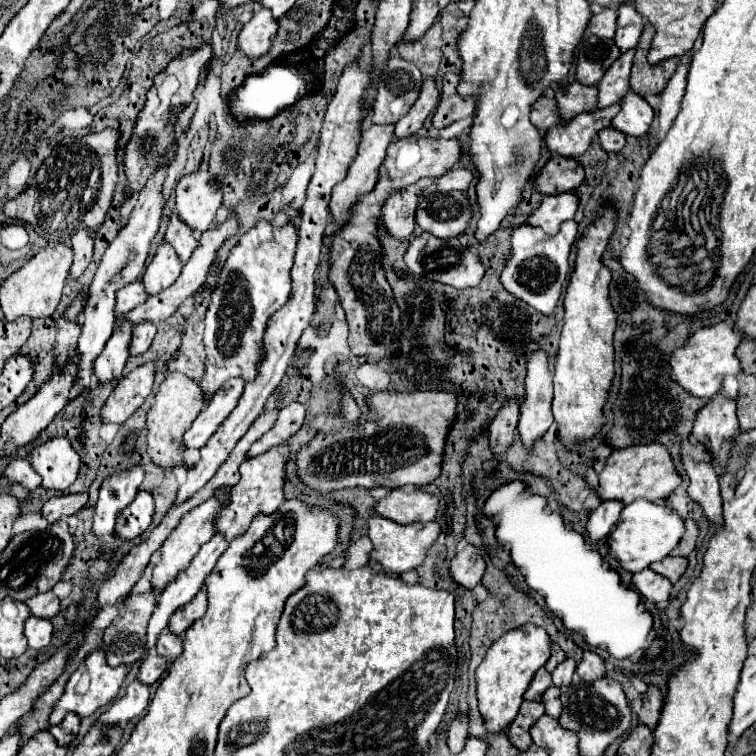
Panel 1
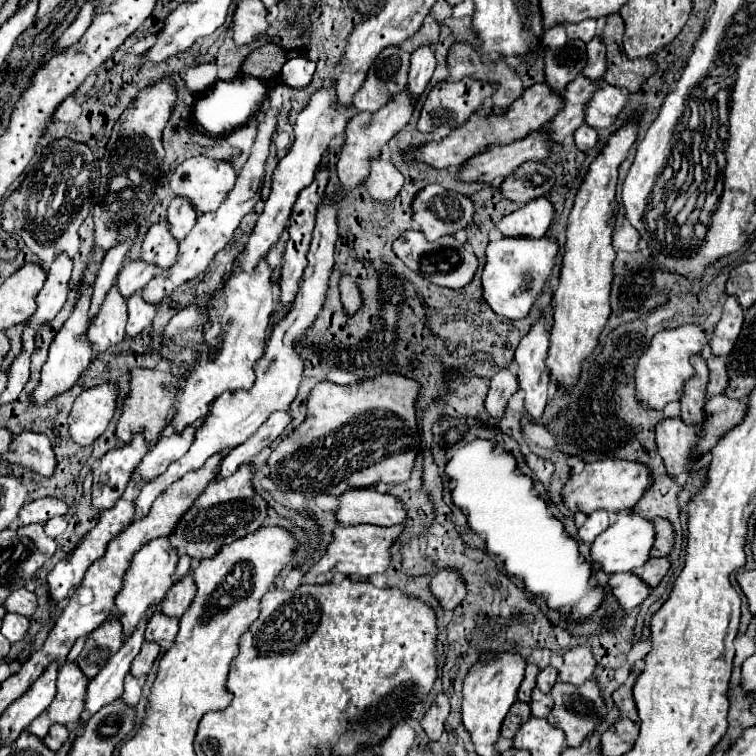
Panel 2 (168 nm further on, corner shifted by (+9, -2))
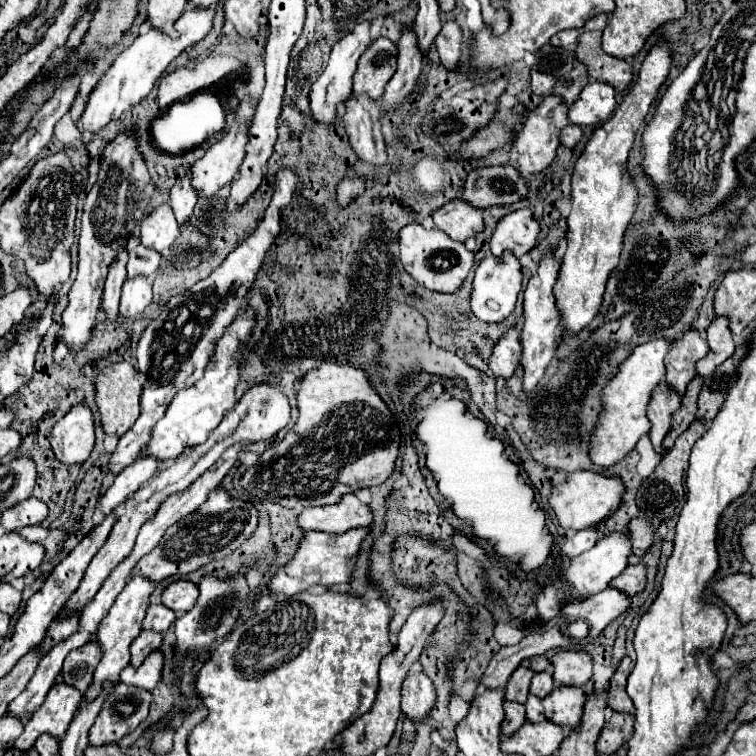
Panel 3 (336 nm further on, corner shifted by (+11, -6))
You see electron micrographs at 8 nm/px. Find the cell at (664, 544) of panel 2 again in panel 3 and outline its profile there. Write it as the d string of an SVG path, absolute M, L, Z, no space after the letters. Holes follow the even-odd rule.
M631 518L627 524L627 532L631 538L631 546L633 546L633 554L637 558L645 556L645 552L651 546L653 540L653 528L645 518Z

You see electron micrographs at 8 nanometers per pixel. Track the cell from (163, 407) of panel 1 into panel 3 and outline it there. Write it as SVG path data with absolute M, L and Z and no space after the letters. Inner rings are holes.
M129 362L111 364L95 376L95 402L101 416L101 428L105 434L121 436L129 430L129 426L133 426L133 422L137 420L139 396L141 396L141 382L137 370Z

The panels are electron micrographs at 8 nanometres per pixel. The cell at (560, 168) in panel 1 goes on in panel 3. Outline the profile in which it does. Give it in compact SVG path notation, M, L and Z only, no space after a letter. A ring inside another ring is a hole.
M489 166L469 172L461 198L477 208L505 206L527 196L527 180L517 174L513 166Z

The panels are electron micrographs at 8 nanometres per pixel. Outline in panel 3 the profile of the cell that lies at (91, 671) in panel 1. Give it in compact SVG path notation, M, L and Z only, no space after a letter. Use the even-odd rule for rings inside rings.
M61 682L55 684L49 690L45 702L33 712L33 716L25 724L25 732L15 740L13 746L17 750L29 750L43 732L49 732L55 738L63 738L73 714L81 704L81 698L83 694L79 690L73 690L71 686L65 686Z

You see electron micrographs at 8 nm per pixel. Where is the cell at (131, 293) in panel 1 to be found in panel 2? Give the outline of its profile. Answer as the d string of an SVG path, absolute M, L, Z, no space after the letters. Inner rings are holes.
M131 260L131 262L127 262L127 266L119 272L119 278L117 278L121 296L127 300L127 298L133 296L135 292L143 290L153 276L155 276L155 266L147 266L147 264L141 262L141 260Z

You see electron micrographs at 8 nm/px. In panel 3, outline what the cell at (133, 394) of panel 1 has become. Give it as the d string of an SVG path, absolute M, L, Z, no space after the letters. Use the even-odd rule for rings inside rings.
M73 406L51 430L51 448L61 464L81 464L95 444L93 414L87 406Z

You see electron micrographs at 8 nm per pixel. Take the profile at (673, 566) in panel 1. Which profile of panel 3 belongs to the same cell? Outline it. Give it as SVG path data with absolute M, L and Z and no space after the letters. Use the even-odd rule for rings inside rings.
M637 564L637 566L627 566L621 576L617 576L617 578L613 578L613 582L609 582L609 586L621 590L627 596L635 596L645 588L645 582L647 582L645 566Z

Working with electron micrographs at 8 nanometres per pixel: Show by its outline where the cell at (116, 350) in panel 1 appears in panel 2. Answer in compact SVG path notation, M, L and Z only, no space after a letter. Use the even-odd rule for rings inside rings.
M117 284L107 294L103 310L97 314L95 322L89 326L87 338L97 354L107 352L109 348L125 340L125 322L127 322L127 302L117 290Z

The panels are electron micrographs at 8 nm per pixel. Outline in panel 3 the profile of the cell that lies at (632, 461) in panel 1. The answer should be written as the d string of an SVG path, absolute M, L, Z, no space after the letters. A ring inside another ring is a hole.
M573 472L565 478L565 482L557 484L551 494L549 494L549 504L559 520L559 526L563 530L587 530L593 528L597 524L601 524L603 520L607 520L621 504L621 496L623 496L625 488L623 482L615 476L603 476L603 474L595 474L595 472Z

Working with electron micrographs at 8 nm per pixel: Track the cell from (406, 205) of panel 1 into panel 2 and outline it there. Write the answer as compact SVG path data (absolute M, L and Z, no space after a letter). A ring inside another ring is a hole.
M375 158L375 166L371 170L371 178L365 182L369 196L379 202L379 204L391 204L401 188L403 188L403 176L401 172L393 166L391 160Z

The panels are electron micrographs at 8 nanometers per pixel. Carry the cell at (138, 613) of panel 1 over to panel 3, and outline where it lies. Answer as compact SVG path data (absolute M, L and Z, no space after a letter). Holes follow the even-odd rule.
M89 642L81 650L69 652L61 670L63 682L67 686L77 688L79 692L85 692L89 682L93 680L93 670L97 668L97 660L101 660L101 650L97 642Z

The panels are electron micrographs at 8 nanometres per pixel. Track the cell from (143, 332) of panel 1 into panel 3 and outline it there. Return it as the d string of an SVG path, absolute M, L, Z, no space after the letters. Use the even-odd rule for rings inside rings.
M143 274L127 278L121 294L121 308L119 314L123 316L135 316L141 314L149 302L151 302L151 280Z

